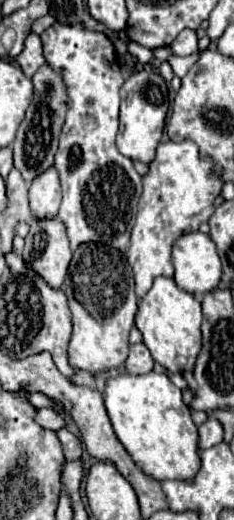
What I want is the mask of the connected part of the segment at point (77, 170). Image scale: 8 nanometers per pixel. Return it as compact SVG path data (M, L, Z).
M60 23L48 27L40 39L46 63L62 73L70 97L60 149L54 159L64 191L58 219L66 225L70 249L76 249L80 243L102 241L126 251L142 195L142 177L114 143L118 133L118 91L124 83L124 71L116 61L114 45L102 33Z

